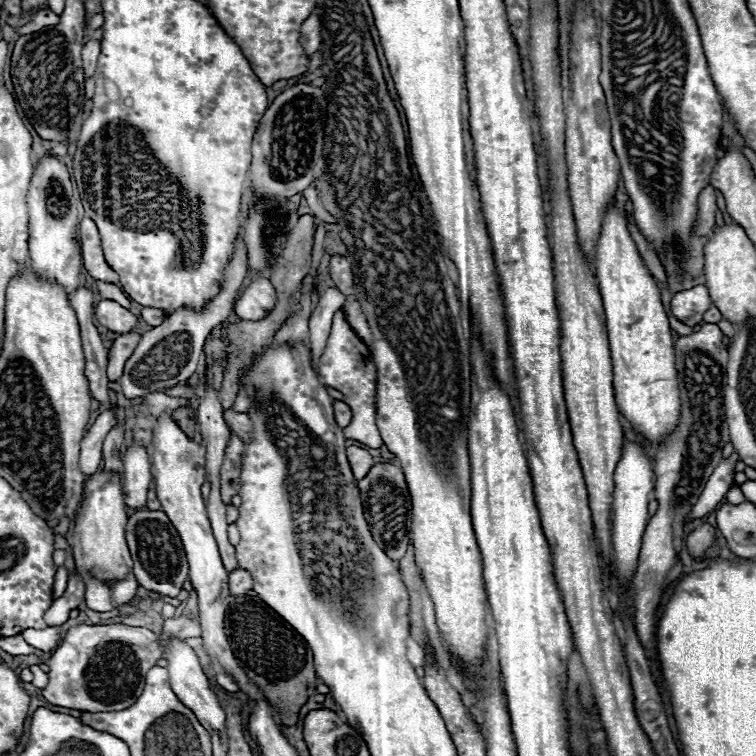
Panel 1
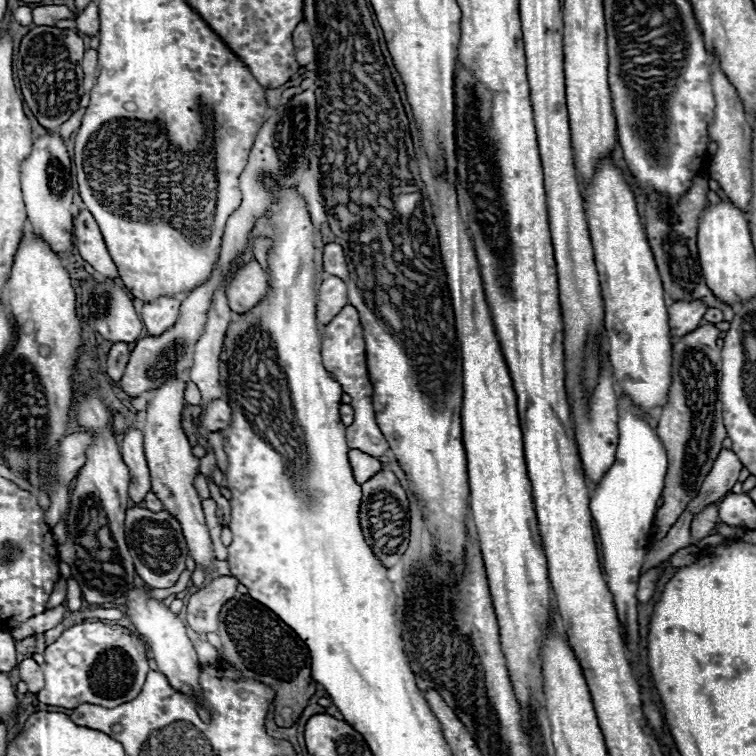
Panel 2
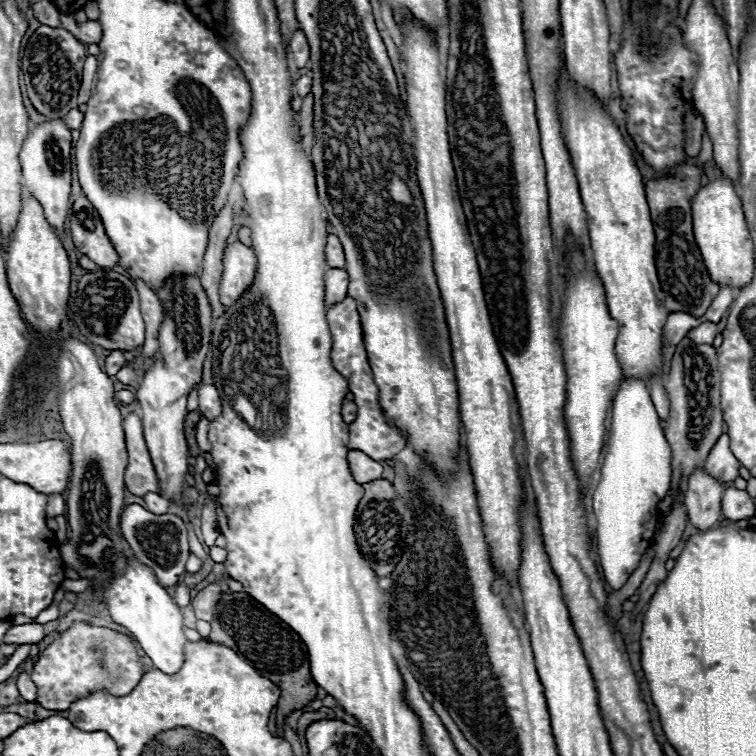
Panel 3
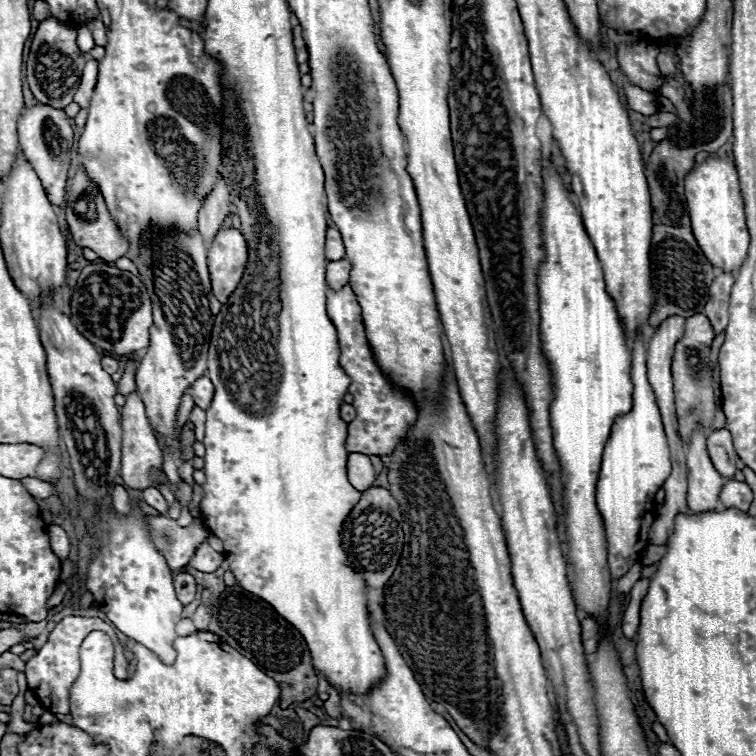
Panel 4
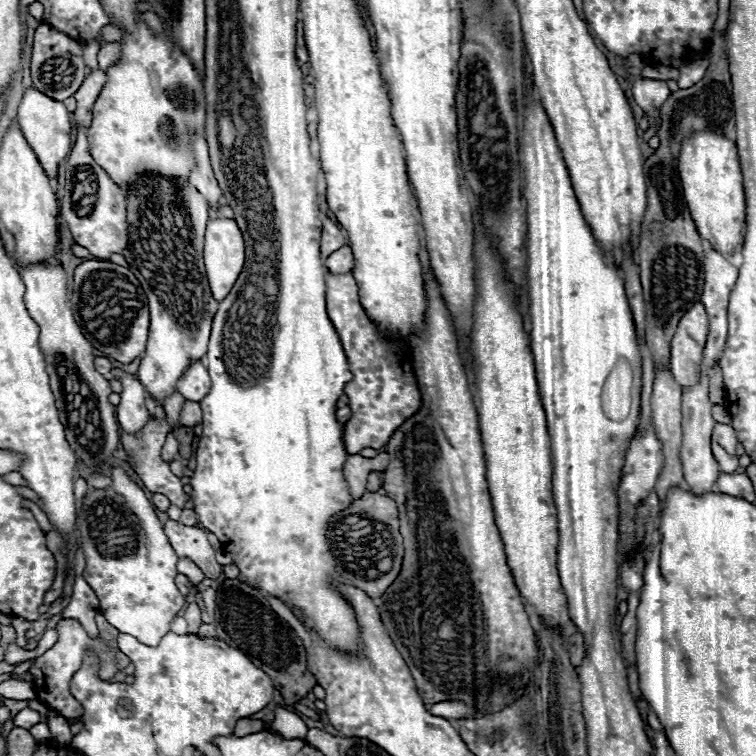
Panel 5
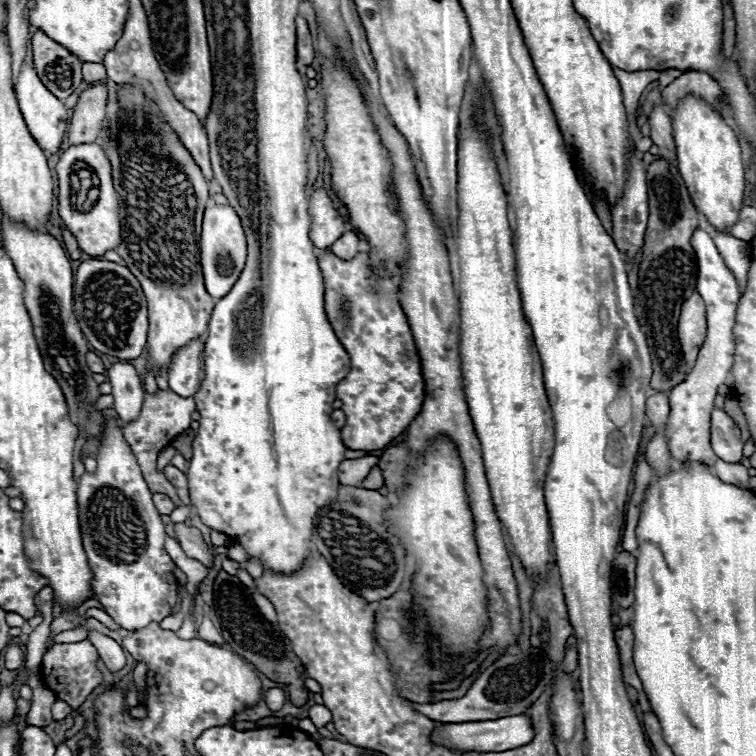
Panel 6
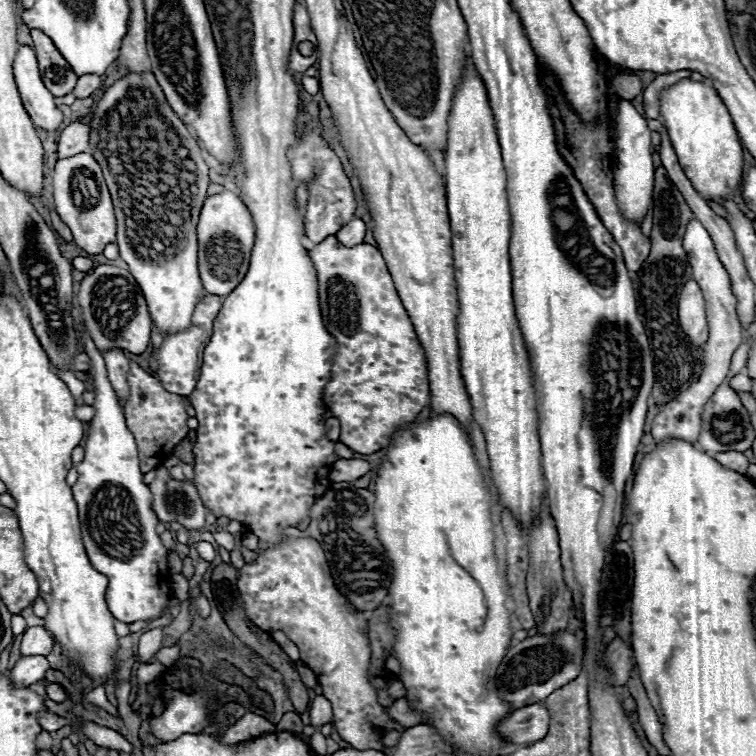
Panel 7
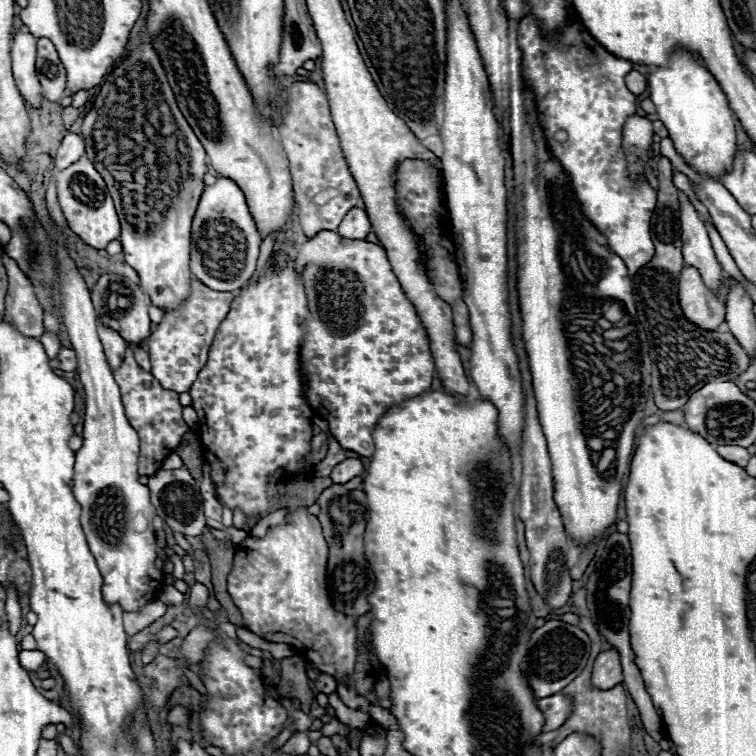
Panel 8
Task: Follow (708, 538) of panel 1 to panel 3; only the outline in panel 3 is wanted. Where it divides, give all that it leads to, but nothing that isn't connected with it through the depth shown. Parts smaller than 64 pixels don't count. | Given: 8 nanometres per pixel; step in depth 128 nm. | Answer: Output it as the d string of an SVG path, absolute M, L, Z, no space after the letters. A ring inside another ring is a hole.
M704 468L692 470L688 478L688 490L684 492L684 506L688 510L690 522L708 530L720 522L720 498L724 494L724 484L710 476Z

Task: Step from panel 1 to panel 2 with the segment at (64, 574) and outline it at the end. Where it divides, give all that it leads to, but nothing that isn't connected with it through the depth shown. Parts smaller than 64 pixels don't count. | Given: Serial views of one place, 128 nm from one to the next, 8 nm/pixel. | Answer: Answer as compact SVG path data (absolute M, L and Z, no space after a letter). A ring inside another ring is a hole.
M60 578L58 582L55 584L54 590L50 595L48 604L49 609L56 607L62 604L66 600L67 595L67 582L66 579Z

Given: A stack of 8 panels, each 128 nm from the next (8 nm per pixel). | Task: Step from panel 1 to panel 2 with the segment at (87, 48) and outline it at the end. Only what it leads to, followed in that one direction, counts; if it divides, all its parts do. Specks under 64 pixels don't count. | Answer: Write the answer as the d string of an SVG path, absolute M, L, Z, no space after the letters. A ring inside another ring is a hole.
M86 50L84 54L84 62L82 62L82 68L84 68L84 92L90 92L92 86L94 86L94 72L96 72L96 50Z

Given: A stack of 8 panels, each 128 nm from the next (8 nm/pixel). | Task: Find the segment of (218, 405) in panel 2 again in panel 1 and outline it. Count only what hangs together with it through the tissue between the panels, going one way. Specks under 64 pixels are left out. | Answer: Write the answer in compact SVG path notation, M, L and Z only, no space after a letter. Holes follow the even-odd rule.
M228 408L228 410L224 410L224 422L242 440L248 440L252 436L252 422L250 422L250 418L246 414L234 412L232 408Z

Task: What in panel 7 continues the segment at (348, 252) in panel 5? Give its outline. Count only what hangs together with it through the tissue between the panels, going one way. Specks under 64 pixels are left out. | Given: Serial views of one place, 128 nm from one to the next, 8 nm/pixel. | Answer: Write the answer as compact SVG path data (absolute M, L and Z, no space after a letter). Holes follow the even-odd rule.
M352 218L338 234L336 238L344 244L344 246L356 246L364 240L364 234L366 234L366 224L360 220L360 218Z

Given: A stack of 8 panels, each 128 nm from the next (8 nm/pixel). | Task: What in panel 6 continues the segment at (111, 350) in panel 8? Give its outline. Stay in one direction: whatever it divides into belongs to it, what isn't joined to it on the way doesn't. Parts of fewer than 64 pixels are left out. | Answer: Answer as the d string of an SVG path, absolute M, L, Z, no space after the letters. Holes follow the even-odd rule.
M116 362L108 370L108 382L112 384L114 410L120 420L136 420L142 406L142 386L132 364Z

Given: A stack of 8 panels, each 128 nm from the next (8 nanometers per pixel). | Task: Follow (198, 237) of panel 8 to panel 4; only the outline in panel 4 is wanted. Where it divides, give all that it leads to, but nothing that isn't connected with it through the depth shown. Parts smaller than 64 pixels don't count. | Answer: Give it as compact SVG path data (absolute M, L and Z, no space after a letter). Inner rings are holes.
M222 228L216 232L208 250L208 270L212 292L220 302L226 302L236 290L248 260L246 240L236 228Z

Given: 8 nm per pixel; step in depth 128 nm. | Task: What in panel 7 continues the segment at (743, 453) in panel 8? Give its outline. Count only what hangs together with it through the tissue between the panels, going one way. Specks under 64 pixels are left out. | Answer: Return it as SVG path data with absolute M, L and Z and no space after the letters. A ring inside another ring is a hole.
M712 452L712 456L722 464L722 466L728 466L730 470L736 470L740 474L746 474L746 468L748 468L748 458L742 454L742 452Z

